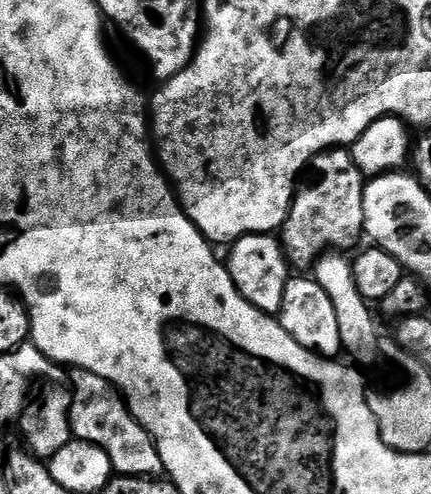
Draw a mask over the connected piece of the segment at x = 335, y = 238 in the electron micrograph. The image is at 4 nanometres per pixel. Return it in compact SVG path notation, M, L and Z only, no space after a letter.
M345 147L324 149L313 158L311 169L317 172L317 182L294 196L289 218L279 230L285 256L297 271L312 270L314 263L330 251L356 250L357 240L362 240L365 231L363 195L367 181L361 168L353 162L352 152Z

